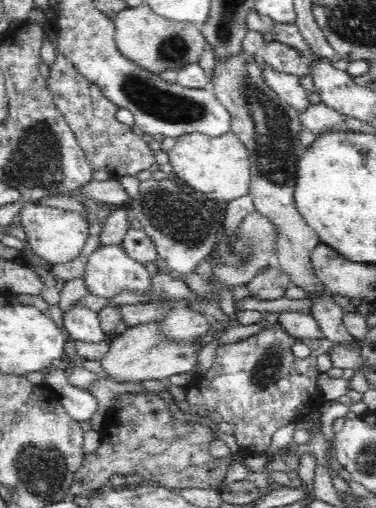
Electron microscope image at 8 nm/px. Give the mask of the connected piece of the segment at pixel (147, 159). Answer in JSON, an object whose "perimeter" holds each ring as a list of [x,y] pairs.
{"perimeter":[[[61,53],[56,56],[54,64],[49,67],[47,87],[53,96],[53,101],[63,114],[83,148],[87,161],[96,170],[104,170],[119,179],[122,176],[136,176],[142,170],[148,170],[154,164],[156,151],[148,147],[148,142],[136,135],[131,126],[116,119],[118,106],[105,97],[102,89],[85,77],[74,64]]]}

